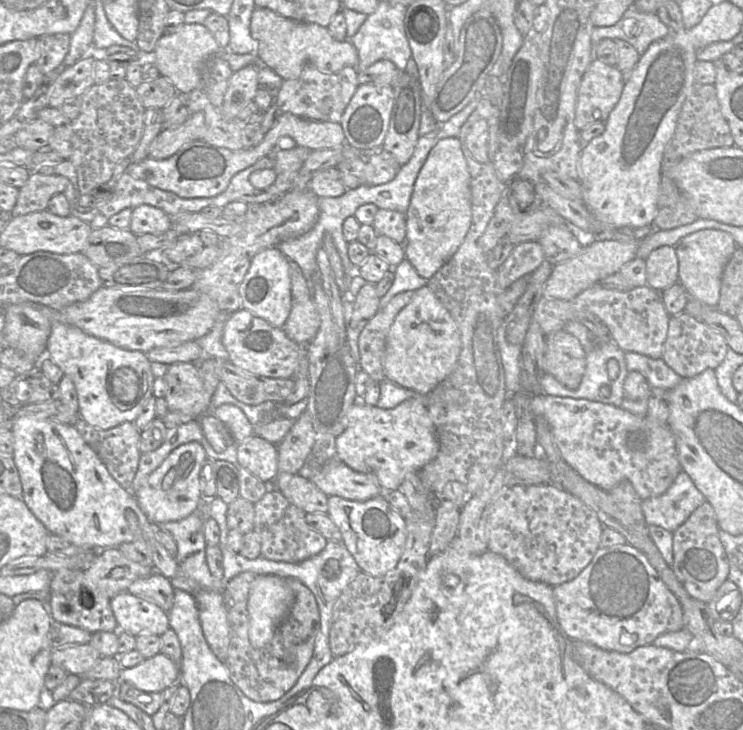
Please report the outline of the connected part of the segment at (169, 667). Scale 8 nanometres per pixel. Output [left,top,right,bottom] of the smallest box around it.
[119,654,180,692]

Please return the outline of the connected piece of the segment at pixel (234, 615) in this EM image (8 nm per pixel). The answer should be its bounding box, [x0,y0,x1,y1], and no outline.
[222,572,320,702]

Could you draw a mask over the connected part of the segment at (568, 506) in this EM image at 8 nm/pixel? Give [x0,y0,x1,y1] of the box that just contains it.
[488,484,604,586]

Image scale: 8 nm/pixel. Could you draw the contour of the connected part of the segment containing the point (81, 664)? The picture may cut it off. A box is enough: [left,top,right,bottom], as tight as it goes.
[51,644,99,675]

